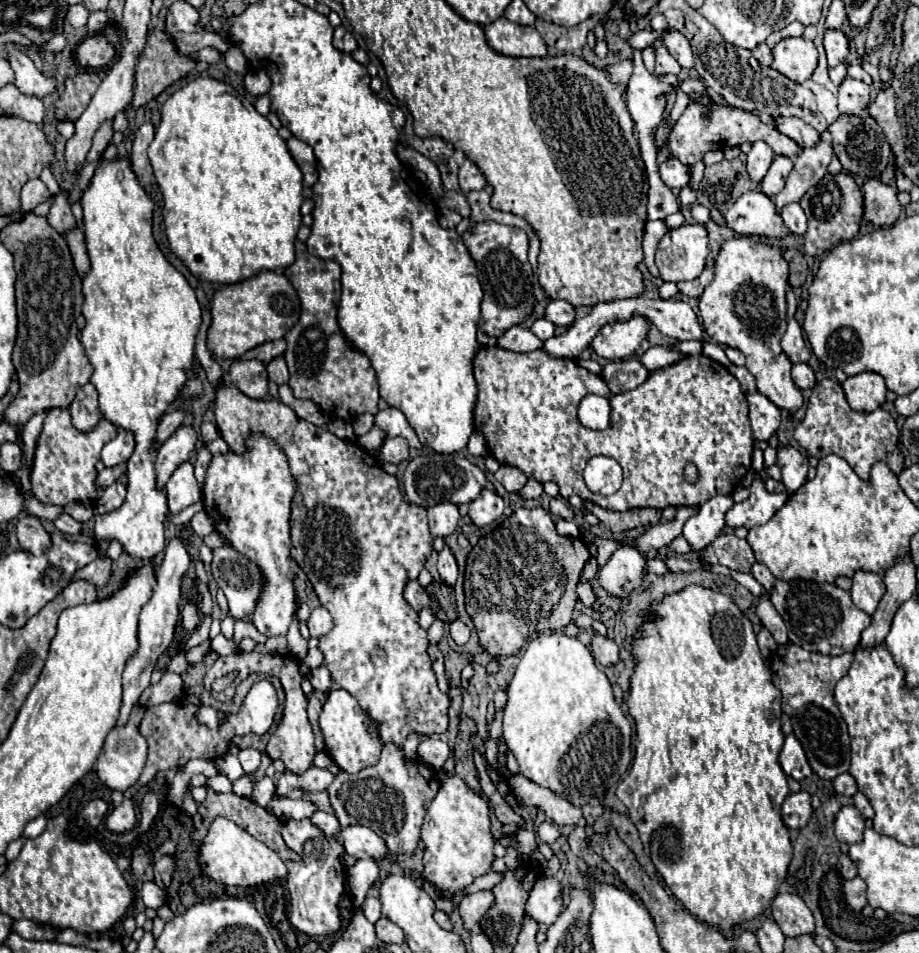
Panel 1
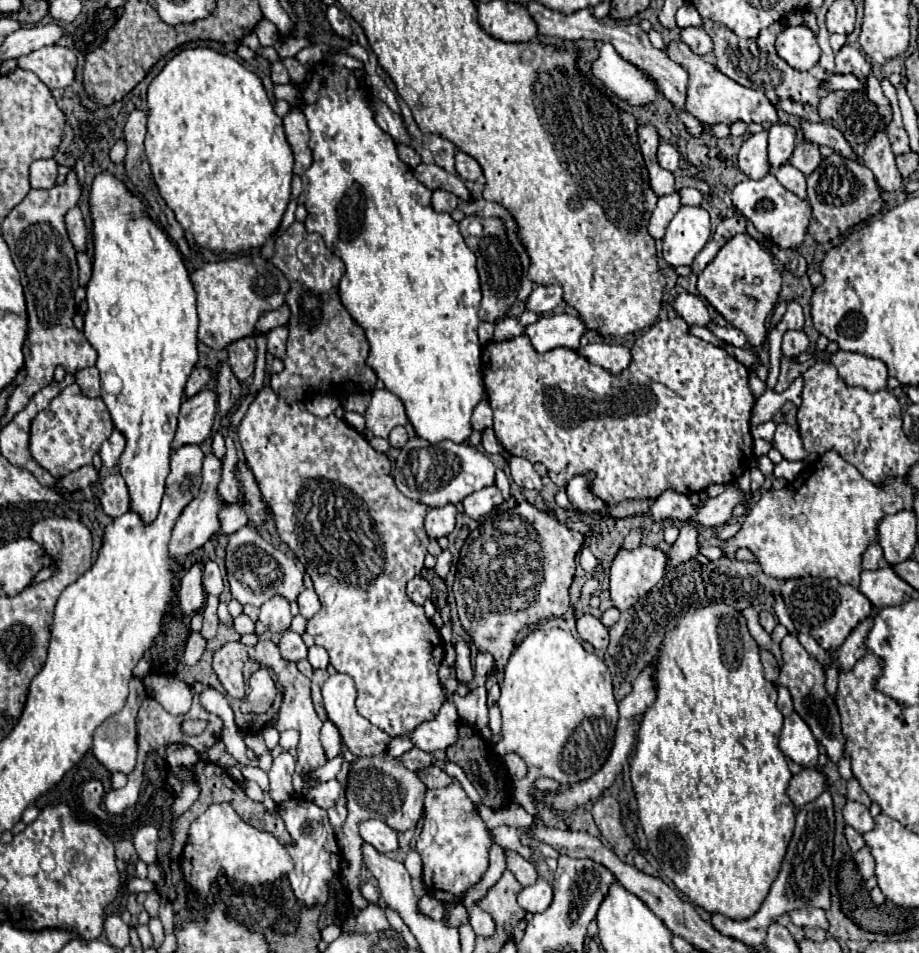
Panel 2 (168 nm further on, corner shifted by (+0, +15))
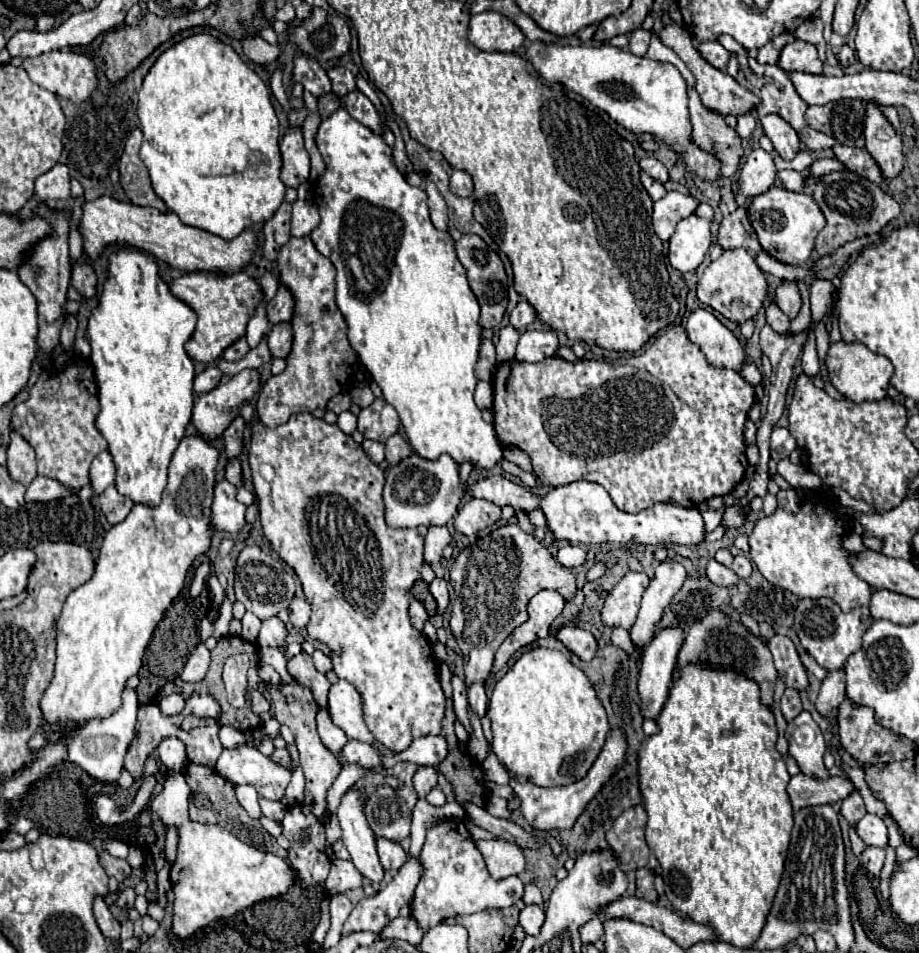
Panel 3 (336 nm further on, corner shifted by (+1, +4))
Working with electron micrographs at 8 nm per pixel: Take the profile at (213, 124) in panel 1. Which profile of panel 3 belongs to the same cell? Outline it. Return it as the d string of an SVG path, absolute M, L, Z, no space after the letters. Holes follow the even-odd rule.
M195 33L179 43L175 43L173 47L169 47L167 51L163 51L157 61L153 63L153 67L149 69L149 73L143 79L143 85L139 89L139 103L137 103L137 117L141 123L141 131L143 131L143 145L139 151L141 161L145 163L153 189L155 193L165 201L165 205L175 211L181 219L181 223L185 225L193 225L199 227L203 231L209 231L213 235L219 235L227 241L235 239L245 227L251 227L255 223L263 223L267 221L283 203L285 199L285 185L279 179L279 167L281 167L281 159L279 159L279 121L275 115L275 109L269 101L269 91L265 87L265 83L261 81L261 77L235 53L235 49L227 43L223 43L221 39L207 35L207 33Z

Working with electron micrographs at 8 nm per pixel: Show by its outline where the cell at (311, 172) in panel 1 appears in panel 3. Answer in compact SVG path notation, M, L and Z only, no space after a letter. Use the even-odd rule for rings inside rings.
M289 127L281 141L281 181L287 187L299 187L309 179L309 153L303 147L303 131L299 127Z

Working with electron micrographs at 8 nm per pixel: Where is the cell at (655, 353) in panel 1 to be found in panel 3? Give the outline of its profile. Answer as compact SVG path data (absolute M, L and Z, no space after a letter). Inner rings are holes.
M746 363L740 371L740 375L747 383L753 387L761 384L761 373L757 371L757 366L754 364Z

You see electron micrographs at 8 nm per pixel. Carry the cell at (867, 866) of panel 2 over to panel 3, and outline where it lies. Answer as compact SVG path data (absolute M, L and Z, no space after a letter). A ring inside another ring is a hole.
M867 847L861 853L861 863L871 875L879 875L881 873L883 861L885 861L885 849L881 849L881 847Z

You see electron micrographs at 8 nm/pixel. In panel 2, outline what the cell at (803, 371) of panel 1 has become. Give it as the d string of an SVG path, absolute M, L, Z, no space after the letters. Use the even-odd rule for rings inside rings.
M786 332L782 342L782 354L786 358L798 358L808 350L808 338L804 332Z

